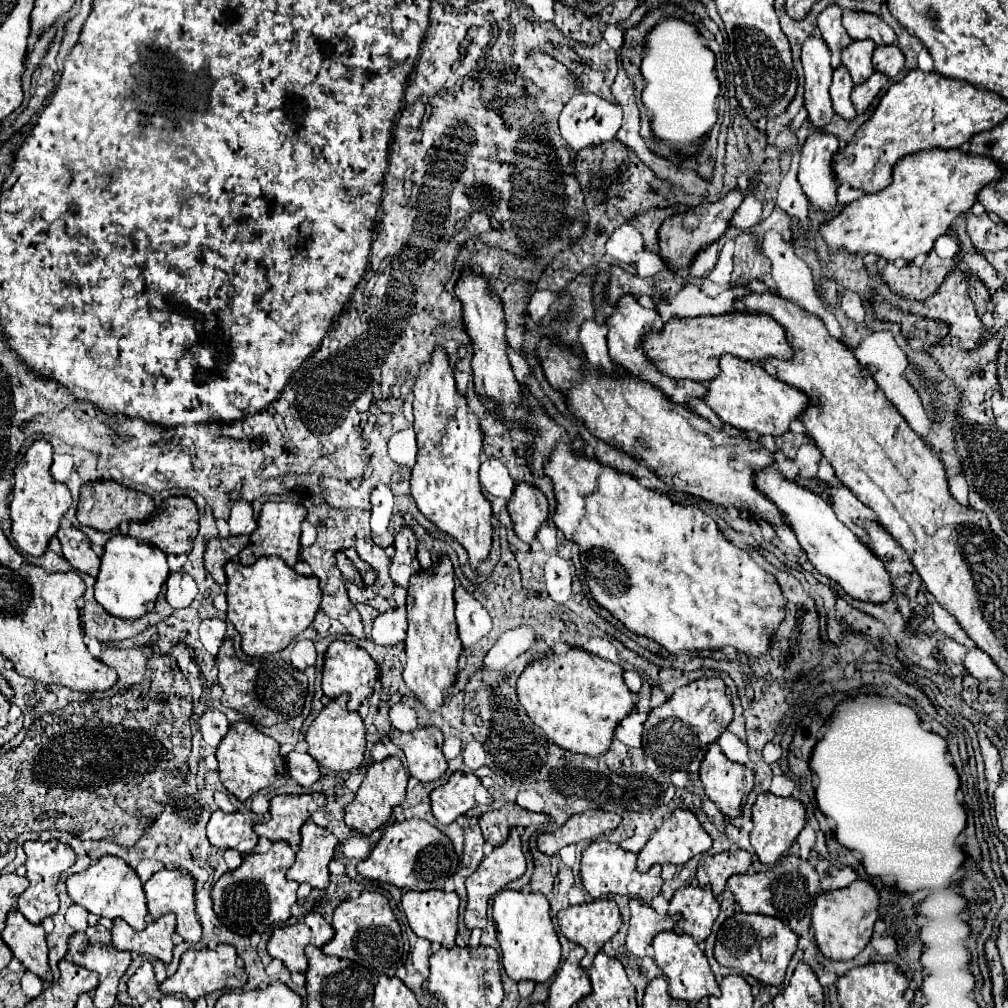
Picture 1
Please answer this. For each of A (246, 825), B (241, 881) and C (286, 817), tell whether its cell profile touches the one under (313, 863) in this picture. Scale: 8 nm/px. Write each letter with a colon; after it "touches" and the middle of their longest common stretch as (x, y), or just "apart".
A: apart
B: touches (289, 867)
C: touches (300, 835)

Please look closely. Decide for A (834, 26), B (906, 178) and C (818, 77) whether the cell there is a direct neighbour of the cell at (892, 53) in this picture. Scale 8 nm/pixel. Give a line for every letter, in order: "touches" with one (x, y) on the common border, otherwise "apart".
A: apart
B: apart
C: apart

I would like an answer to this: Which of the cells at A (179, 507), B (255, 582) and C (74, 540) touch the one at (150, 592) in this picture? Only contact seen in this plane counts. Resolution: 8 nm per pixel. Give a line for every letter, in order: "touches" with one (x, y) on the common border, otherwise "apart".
A: touches (149, 543)
B: apart
C: touches (98, 567)

